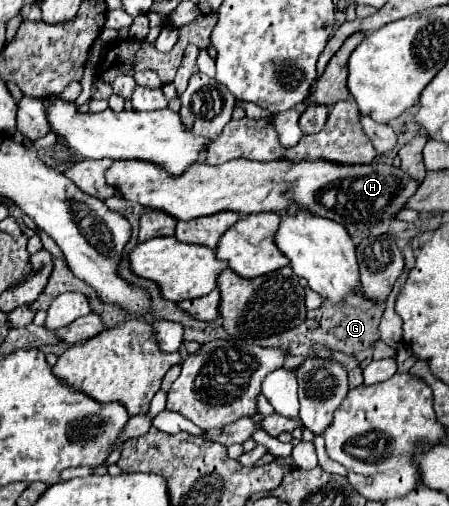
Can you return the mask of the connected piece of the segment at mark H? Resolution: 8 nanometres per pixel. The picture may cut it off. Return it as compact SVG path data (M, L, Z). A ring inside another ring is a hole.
M119 160L107 170L107 184L117 186L123 198L147 208L165 210L177 220L191 220L223 210L241 214L279 212L285 216L305 208L313 216L329 218L343 224L347 230L359 232L369 232L381 222L397 218L419 188L415 178L391 164L373 162L347 166L331 164L329 160L229 160L219 166L197 162L181 176L165 176L163 168L157 168L157 164L145 164L145 160Z

